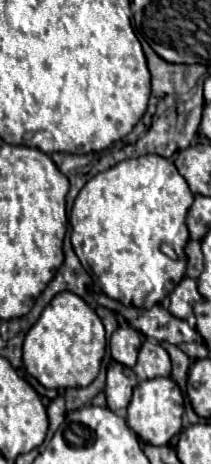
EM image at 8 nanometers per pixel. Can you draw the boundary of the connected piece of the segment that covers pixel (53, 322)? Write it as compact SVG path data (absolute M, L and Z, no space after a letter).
M60 292L44 308L38 322L28 330L22 360L28 374L32 374L48 390L84 388L98 376L104 348L104 326L98 314L80 296Z

